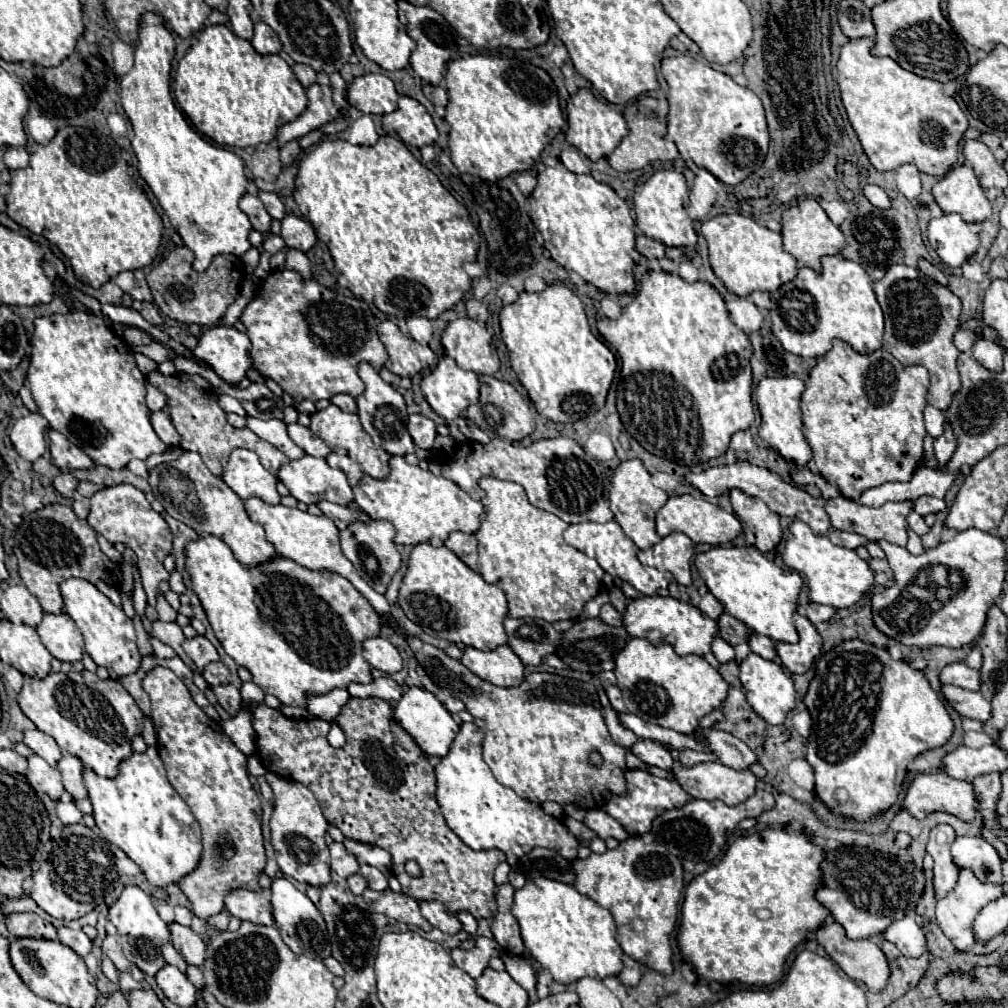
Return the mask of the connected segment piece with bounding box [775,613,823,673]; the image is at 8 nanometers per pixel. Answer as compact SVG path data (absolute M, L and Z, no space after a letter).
M801 613L793 615L795 627L799 633L799 643L777 643L777 655L781 663L791 671L791 673L805 673L811 669L815 657L821 653L823 637L815 629L815 625Z

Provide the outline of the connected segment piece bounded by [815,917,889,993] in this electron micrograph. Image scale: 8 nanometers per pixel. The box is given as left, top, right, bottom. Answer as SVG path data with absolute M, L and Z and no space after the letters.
M827 917L825 923L823 923L819 929L815 929L815 939L817 939L817 943L827 951L827 955L829 955L851 979L865 983L865 985L869 987L869 991L873 991L873 993L877 993L877 991L881 991L881 989L885 987L887 977L889 977L889 965L887 965L887 959L885 959L883 951L879 949L879 945L877 945L875 941L871 941L871 939L857 939L857 941L849 939L849 937L845 935L843 927L841 927L839 923L831 921L831 917Z

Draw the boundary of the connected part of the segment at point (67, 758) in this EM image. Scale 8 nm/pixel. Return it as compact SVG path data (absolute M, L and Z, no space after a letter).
M63 753L57 769L63 775L63 785L73 799L87 799L87 789L83 785L83 763L69 753Z

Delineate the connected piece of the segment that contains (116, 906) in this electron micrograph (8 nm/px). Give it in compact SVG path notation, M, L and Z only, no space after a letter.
M135 885L125 887L123 893L121 893L121 897L109 909L109 921L117 927L119 935L125 937L127 953L133 955L133 963L145 975L151 975L153 977L159 969L165 967L165 959L163 959L161 947L171 941L171 937L169 937L169 925L159 917L157 909L151 903L151 897L145 891L141 891Z

